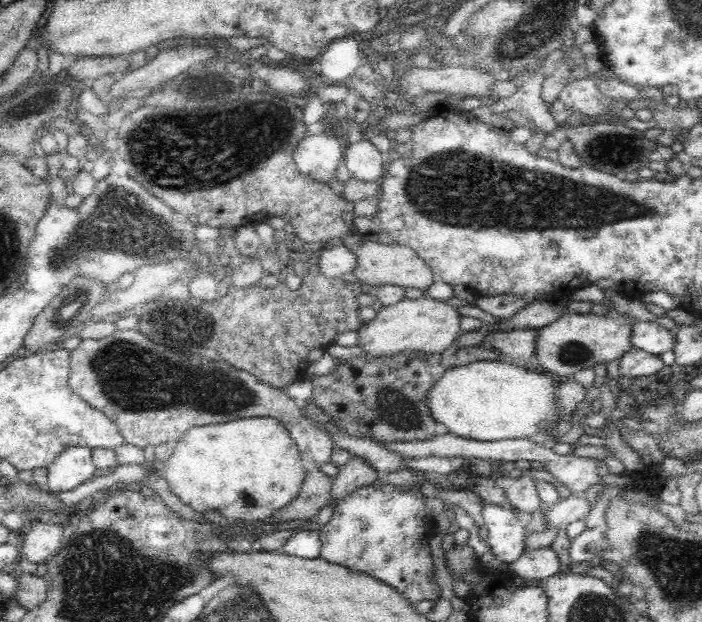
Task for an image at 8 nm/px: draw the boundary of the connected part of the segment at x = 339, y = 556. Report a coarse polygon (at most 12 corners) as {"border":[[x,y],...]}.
{"border":[[364,486],[319,530],[319,558],[412,604],[439,600],[426,502]]}

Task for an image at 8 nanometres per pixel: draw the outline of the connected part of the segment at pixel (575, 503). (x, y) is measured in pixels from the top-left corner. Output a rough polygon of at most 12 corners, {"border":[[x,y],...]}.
{"border":[[570,495],[546,508],[545,528],[586,520],[590,502]]}

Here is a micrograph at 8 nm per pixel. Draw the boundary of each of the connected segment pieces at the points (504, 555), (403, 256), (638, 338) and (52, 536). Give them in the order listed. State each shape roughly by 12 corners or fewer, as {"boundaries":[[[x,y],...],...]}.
{"boundaries":[[[486,504],[485,542],[505,563],[525,551],[527,531],[517,514]],[[403,244],[353,249],[358,282],[427,291],[428,264]],[[636,320],[632,346],[653,355],[674,348],[671,330]],[[51,522],[29,527],[21,556],[34,564],[58,551],[63,527]]]}

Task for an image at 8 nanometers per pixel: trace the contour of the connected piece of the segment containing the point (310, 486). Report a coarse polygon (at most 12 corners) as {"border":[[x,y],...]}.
{"border":[[308,471],[298,496],[269,524],[315,519],[329,503],[332,478]]}

